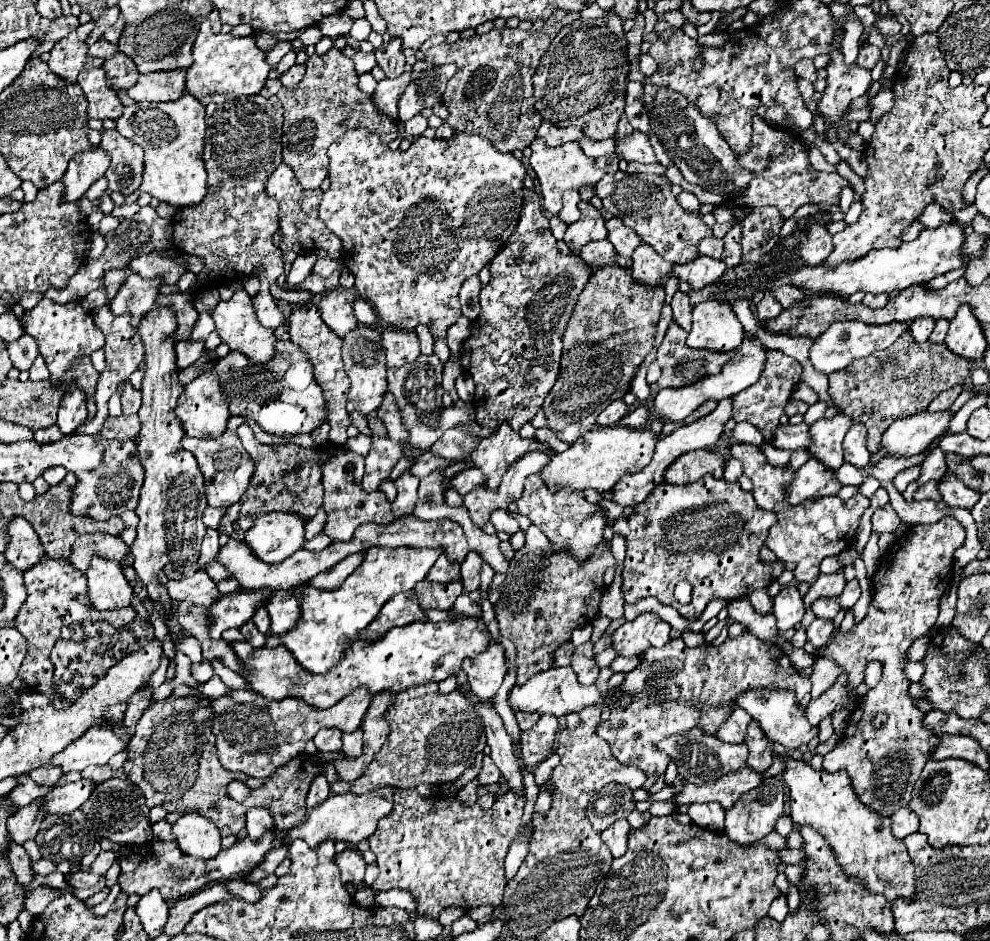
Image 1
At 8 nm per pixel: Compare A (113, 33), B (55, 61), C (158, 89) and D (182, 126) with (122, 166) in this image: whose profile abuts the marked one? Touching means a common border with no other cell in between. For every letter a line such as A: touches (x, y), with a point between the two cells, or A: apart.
A: apart
B: apart
C: apart
D: touches (143, 154)

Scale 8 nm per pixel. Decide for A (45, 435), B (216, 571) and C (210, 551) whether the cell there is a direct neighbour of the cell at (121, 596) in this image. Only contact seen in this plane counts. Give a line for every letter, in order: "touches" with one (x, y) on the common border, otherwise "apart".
A: apart
B: apart
C: apart

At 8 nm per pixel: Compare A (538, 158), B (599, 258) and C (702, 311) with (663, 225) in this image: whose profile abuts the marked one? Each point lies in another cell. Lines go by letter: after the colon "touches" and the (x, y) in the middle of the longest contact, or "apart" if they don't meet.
A: touches (598, 180)
B: apart
C: apart

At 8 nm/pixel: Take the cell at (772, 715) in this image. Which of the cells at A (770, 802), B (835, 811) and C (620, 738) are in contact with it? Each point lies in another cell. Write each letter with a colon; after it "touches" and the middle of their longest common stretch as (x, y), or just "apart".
A: apart
B: touches (783, 745)
C: touches (768, 689)

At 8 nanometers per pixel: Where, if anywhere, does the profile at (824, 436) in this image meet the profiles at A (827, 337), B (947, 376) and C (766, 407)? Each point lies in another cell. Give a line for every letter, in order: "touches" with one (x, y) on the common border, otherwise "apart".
A: apart
B: touches (848, 415)
C: apart

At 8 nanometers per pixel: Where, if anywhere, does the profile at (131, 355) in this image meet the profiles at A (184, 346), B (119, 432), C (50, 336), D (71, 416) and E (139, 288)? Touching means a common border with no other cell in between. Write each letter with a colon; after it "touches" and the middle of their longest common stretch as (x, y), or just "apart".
A: apart
B: touches (102, 424)
C: touches (98, 329)
D: touches (79, 425)
E: touches (118, 315)

